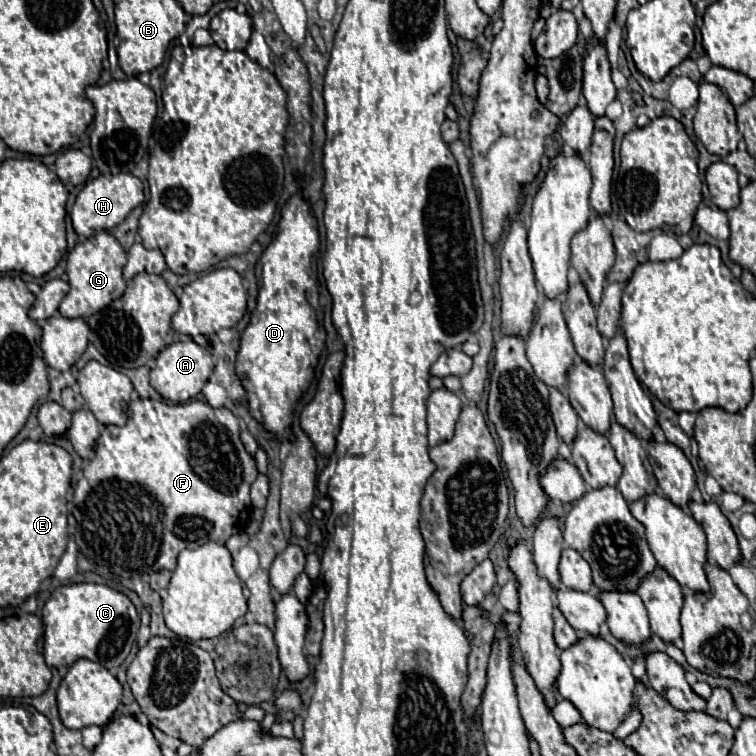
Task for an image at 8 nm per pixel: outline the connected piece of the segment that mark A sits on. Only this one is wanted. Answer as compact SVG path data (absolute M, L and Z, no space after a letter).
M175 342L159 352L155 358L155 366L151 368L151 386L169 402L181 404L189 398L197 396L203 390L203 384L213 372L213 358L207 350L203 350L197 342Z

